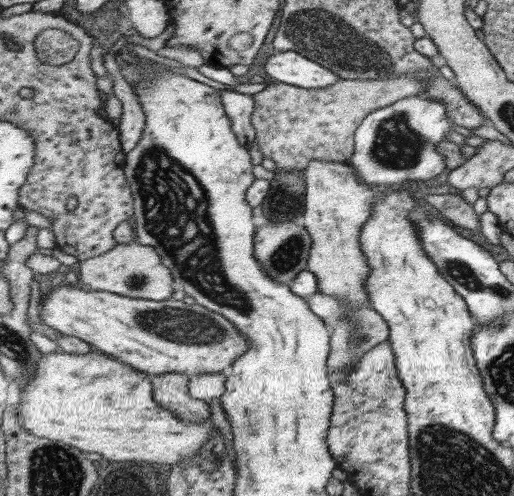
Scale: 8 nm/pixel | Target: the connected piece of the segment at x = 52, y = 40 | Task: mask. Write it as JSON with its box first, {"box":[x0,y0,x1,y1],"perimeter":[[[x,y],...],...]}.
{"box":[35,29,80,66],"perimeter":[[[45,29],[35,39],[35,52],[41,63],[59,66],[69,63],[80,48],[78,40],[61,29]]]}

